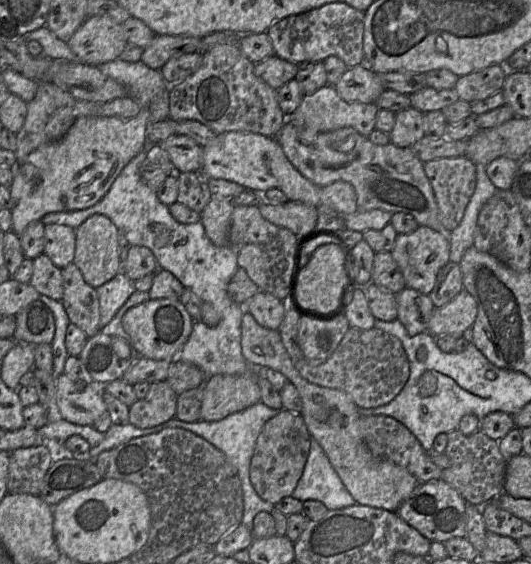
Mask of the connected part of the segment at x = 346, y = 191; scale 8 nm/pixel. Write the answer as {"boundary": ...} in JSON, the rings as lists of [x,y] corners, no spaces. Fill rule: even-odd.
{"boundary":[[[245,131],[217,134],[203,146],[203,157],[200,174],[204,178],[225,179],[259,194],[277,188],[286,194],[289,201],[299,201],[316,208],[332,208],[342,216],[346,229],[352,231],[382,230],[387,224],[390,224],[394,214],[383,210],[358,212],[357,196],[350,183],[337,181],[327,186],[314,184],[293,166],[280,144],[273,137]]]}

